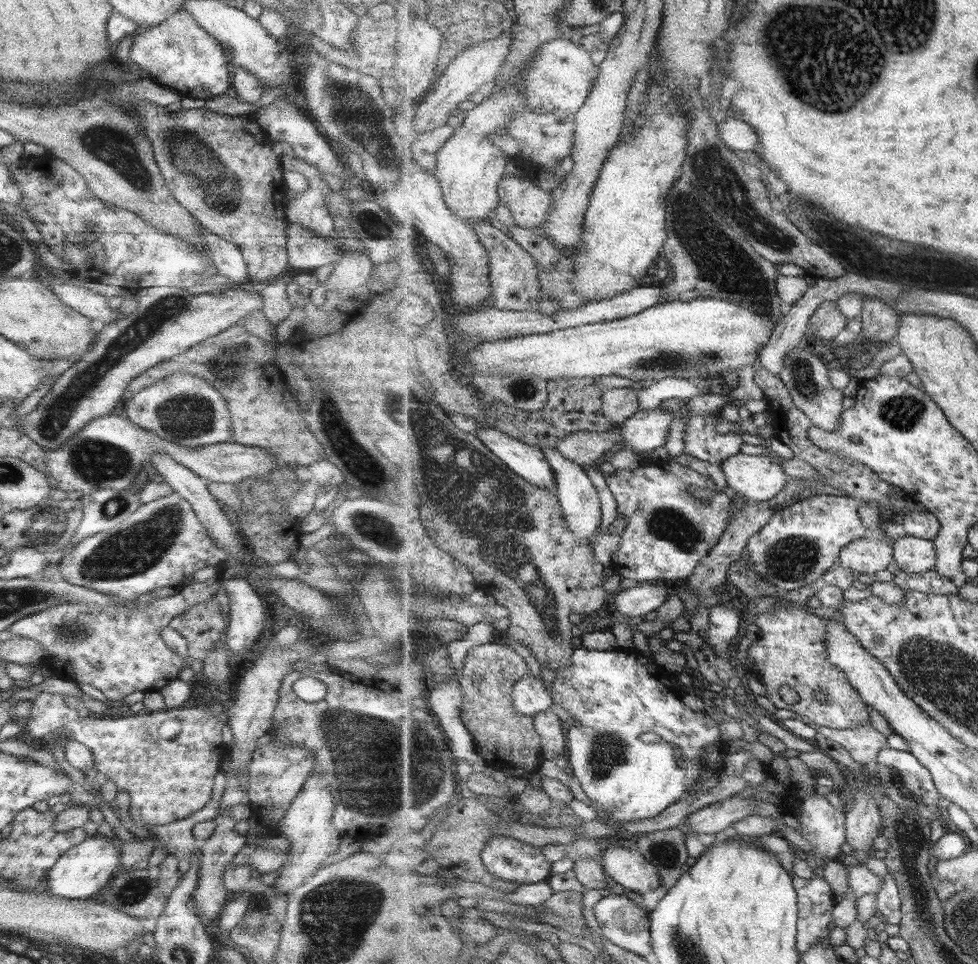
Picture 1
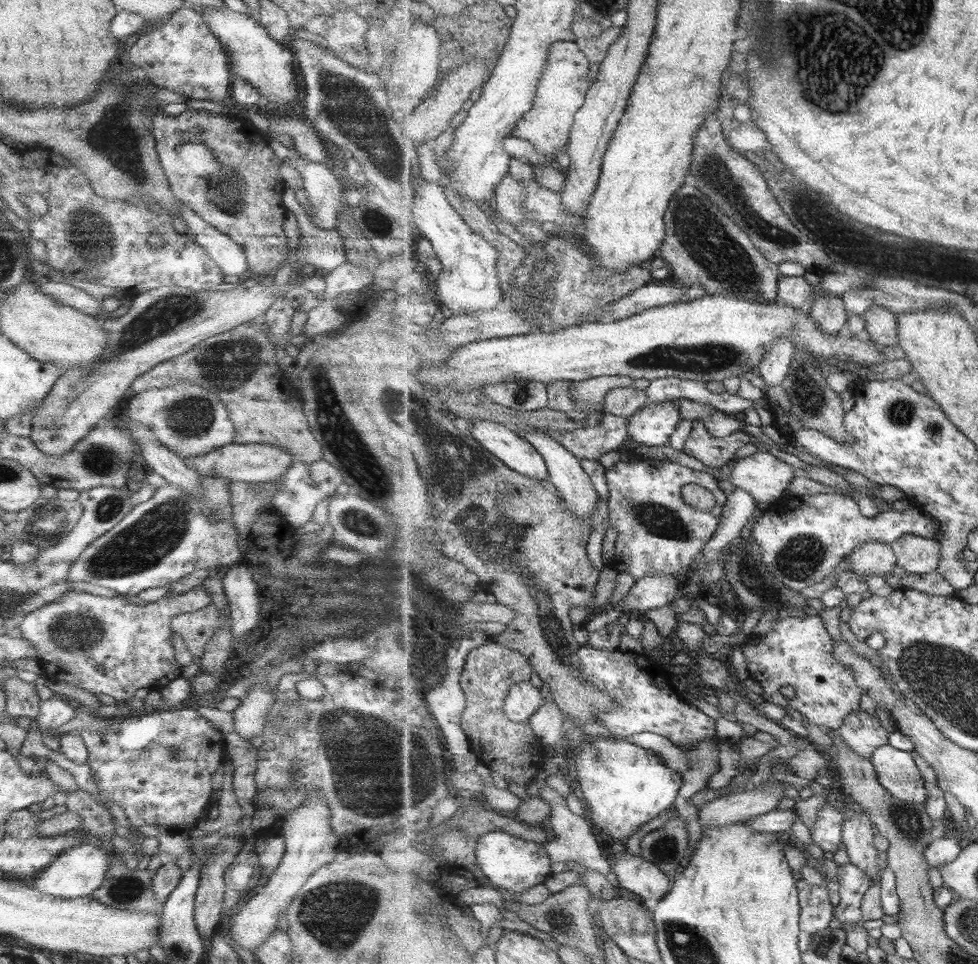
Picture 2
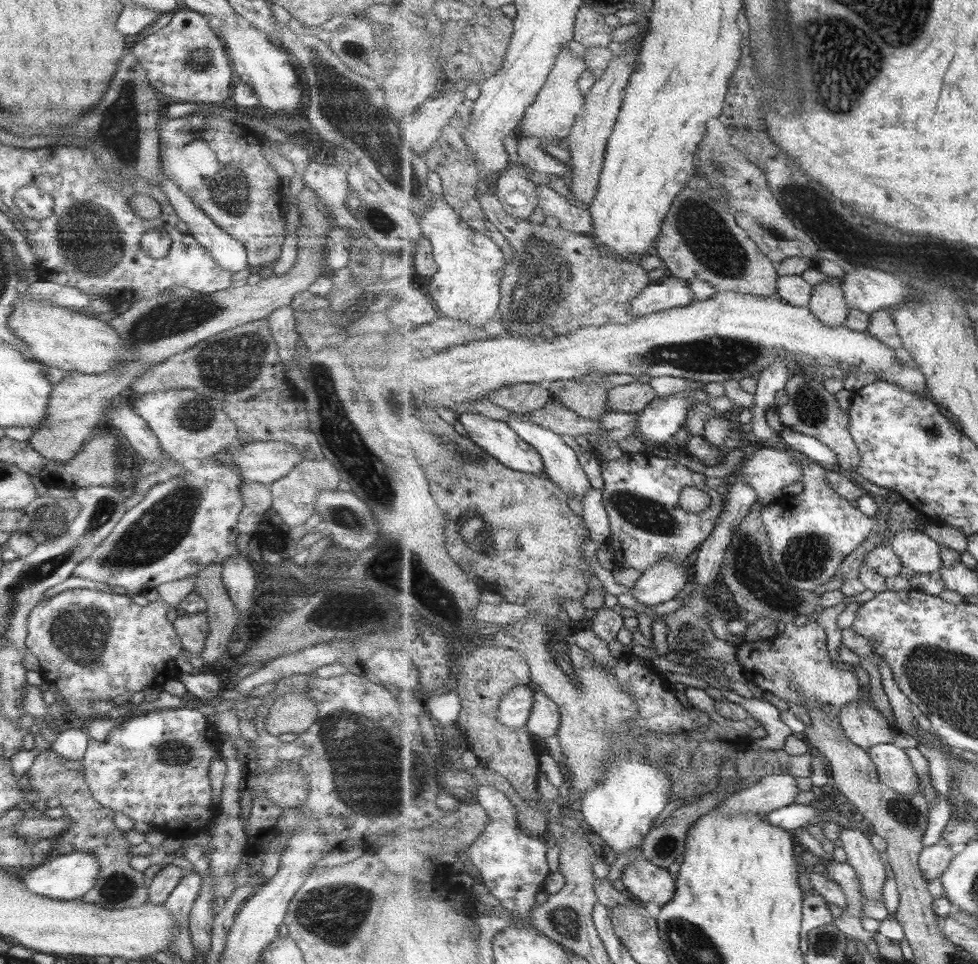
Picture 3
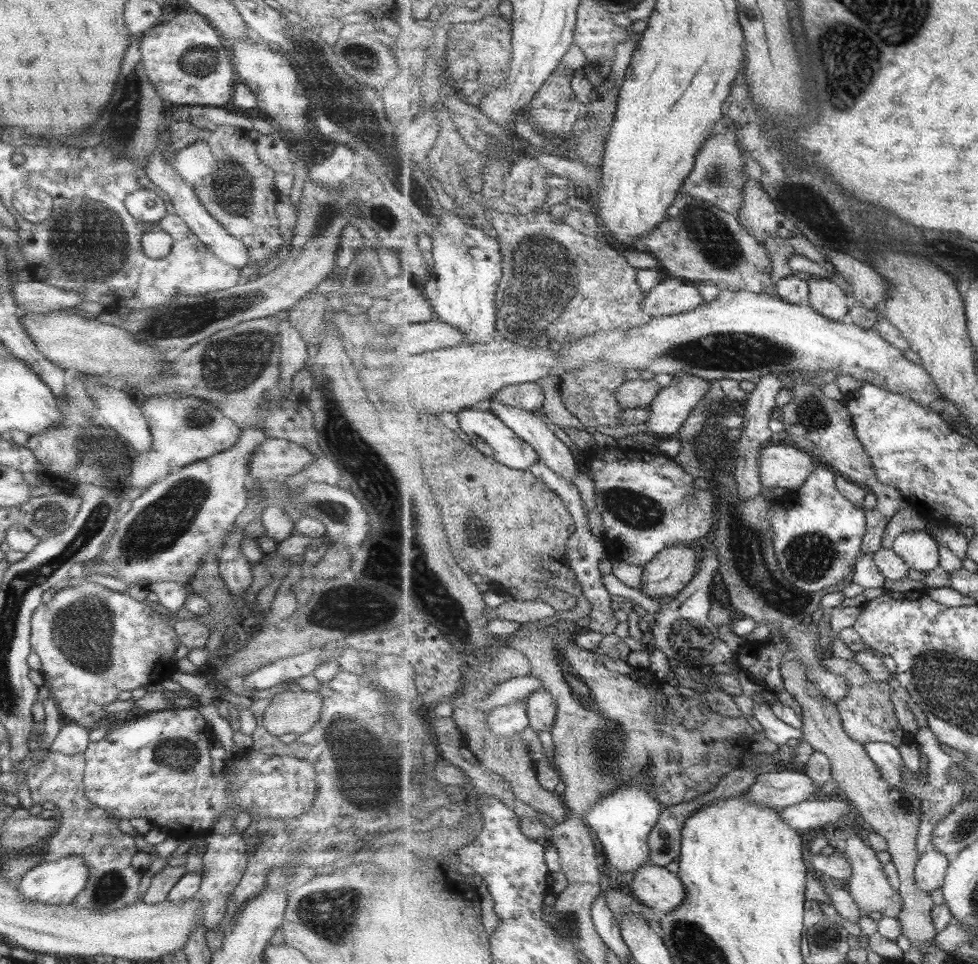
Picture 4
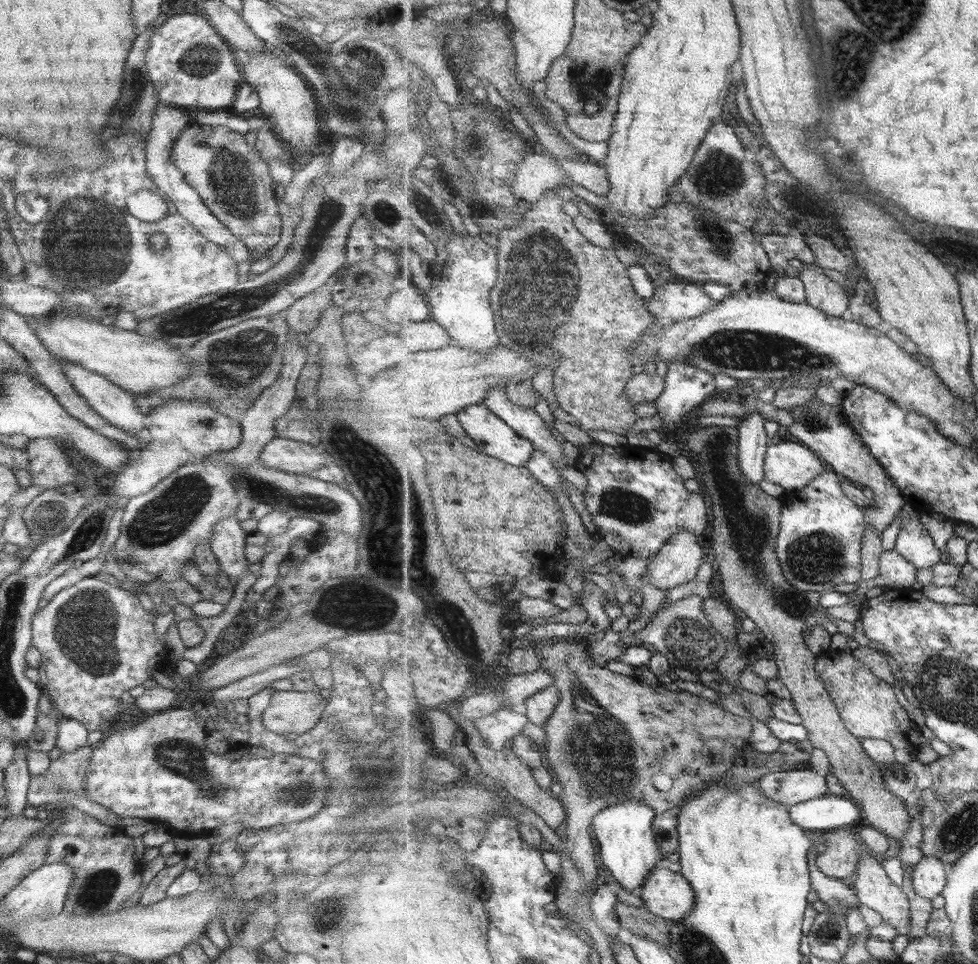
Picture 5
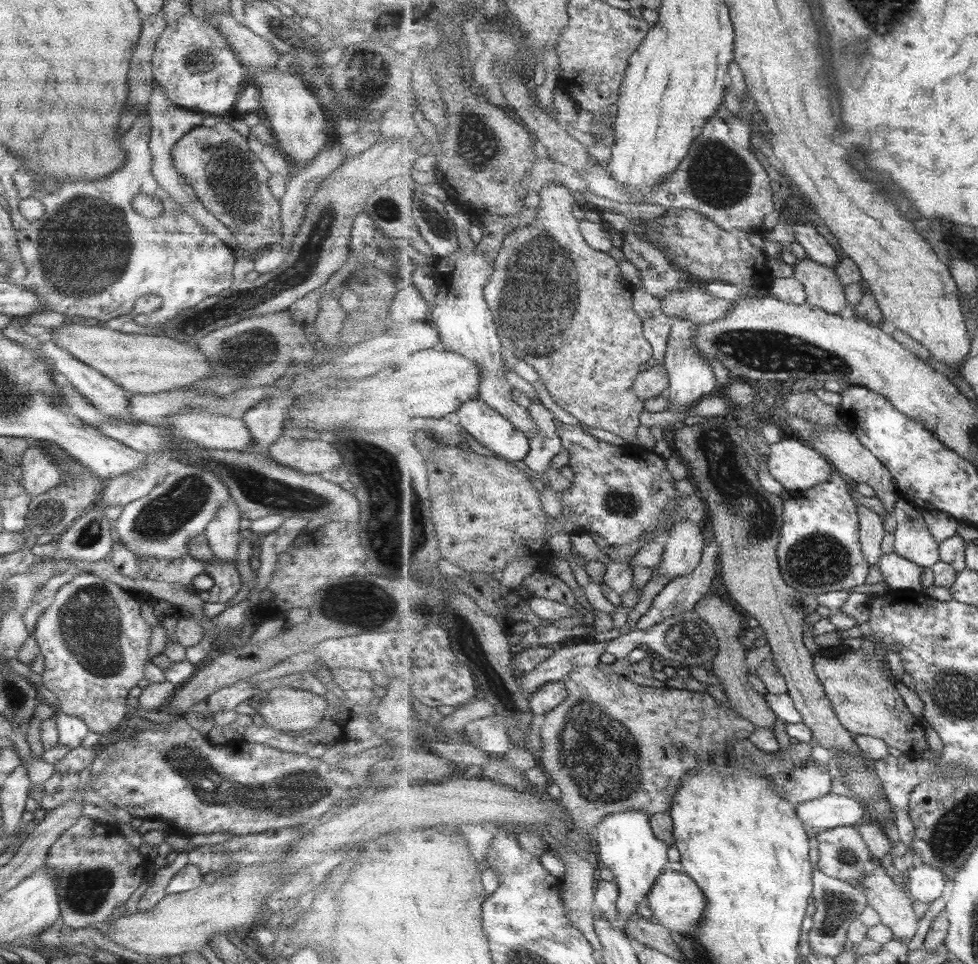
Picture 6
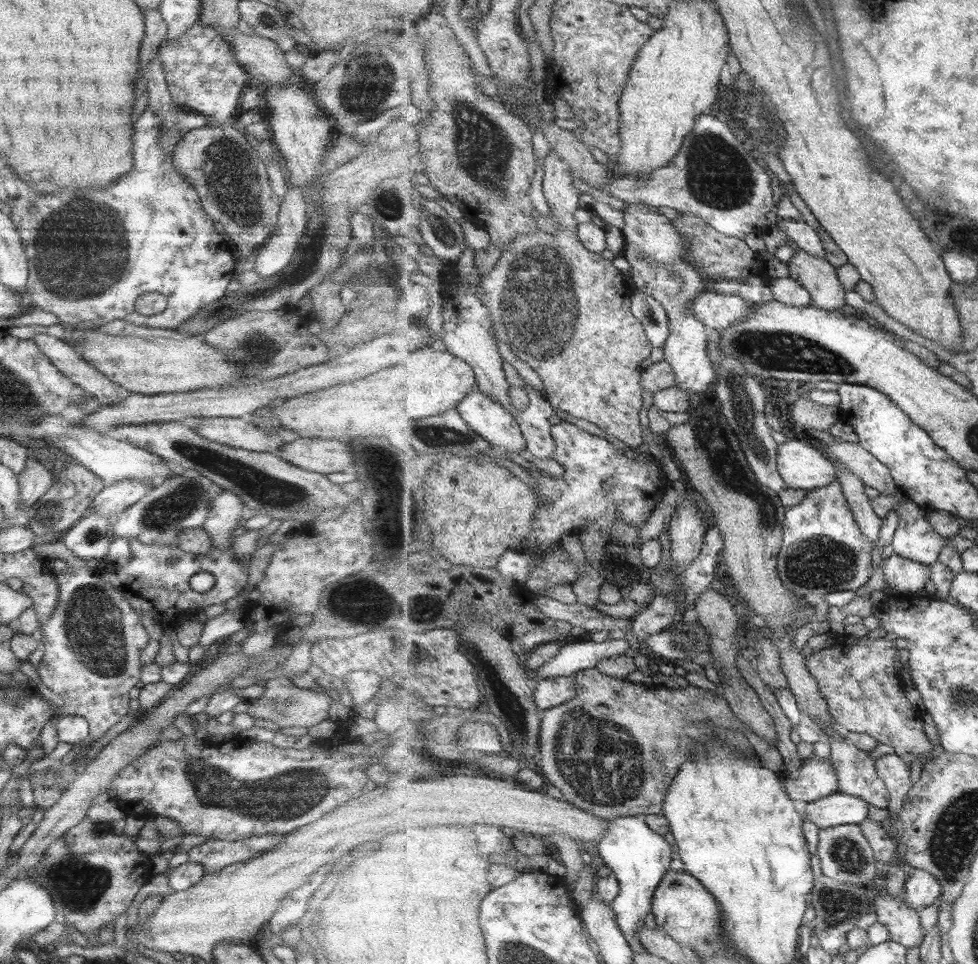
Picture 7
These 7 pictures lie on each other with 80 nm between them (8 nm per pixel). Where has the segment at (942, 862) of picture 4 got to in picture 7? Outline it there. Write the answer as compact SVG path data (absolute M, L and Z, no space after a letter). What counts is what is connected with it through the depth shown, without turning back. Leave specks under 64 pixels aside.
M914 869L903 888L904 900L913 909L938 904L944 893L937 877L921 869Z

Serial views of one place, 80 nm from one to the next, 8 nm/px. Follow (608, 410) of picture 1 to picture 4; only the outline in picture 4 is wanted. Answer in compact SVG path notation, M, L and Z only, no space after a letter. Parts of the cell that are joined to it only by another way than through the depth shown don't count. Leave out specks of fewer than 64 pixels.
M639 377L635 380L626 380L625 384L617 389L616 397L623 405L624 410L640 410L650 408L661 389L659 382Z

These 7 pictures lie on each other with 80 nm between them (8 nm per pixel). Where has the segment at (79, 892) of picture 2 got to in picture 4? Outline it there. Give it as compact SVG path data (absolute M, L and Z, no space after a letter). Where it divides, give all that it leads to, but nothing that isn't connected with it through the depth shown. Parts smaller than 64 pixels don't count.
M77 856L40 861L18 880L16 890L27 902L65 906L84 888L87 869Z

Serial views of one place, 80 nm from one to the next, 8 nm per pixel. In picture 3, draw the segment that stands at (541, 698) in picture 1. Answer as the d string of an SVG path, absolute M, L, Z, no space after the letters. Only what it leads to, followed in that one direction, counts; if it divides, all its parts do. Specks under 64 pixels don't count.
M517 686L511 689L499 705L498 719L511 728L525 727L530 719L535 688Z

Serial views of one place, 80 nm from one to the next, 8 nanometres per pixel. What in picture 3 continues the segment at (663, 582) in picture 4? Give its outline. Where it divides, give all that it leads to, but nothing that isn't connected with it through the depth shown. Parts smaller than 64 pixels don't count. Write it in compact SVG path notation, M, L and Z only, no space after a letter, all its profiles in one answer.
M661 560L649 568L633 586L632 596L639 603L650 606L673 600L679 592L687 588L689 564L679 564L677 560Z

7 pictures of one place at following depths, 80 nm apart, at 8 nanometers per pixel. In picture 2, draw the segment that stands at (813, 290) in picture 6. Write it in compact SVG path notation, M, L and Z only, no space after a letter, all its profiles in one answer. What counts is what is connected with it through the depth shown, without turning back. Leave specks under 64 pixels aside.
M821 291L815 298L810 315L819 330L827 334L839 334L848 324L851 313L847 310L842 297Z

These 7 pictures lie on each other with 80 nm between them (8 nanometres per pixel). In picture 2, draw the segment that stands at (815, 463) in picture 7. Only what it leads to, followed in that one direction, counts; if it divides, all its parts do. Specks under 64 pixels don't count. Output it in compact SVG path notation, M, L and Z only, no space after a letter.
M759 449L753 455L732 461L729 480L735 487L748 490L758 500L760 505L771 505L778 503L784 498L785 492L795 476L795 466L779 460L777 456L773 456L767 450Z

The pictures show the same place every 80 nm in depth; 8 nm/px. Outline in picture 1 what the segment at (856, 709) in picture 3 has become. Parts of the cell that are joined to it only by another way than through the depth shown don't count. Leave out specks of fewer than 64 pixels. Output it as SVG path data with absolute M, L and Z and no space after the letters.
M797 716L807 726L815 728L824 738L840 744L856 762L863 765L874 767L879 752L887 747L887 736L879 732L870 721L859 723L845 730L837 730L828 726L819 726L806 716Z

